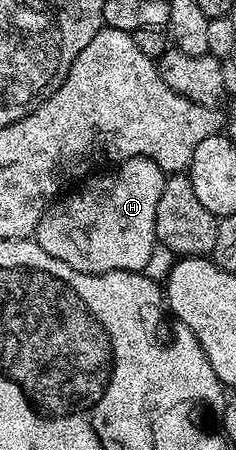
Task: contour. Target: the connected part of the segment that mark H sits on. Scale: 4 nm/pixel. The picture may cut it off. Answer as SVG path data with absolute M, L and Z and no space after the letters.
M143 156L123 160L115 168L115 172L106 172L95 180L87 179L83 188L76 189L71 196L55 199L42 213L32 239L44 254L81 272L142 272L148 266L156 245L156 202L164 194L167 173Z

